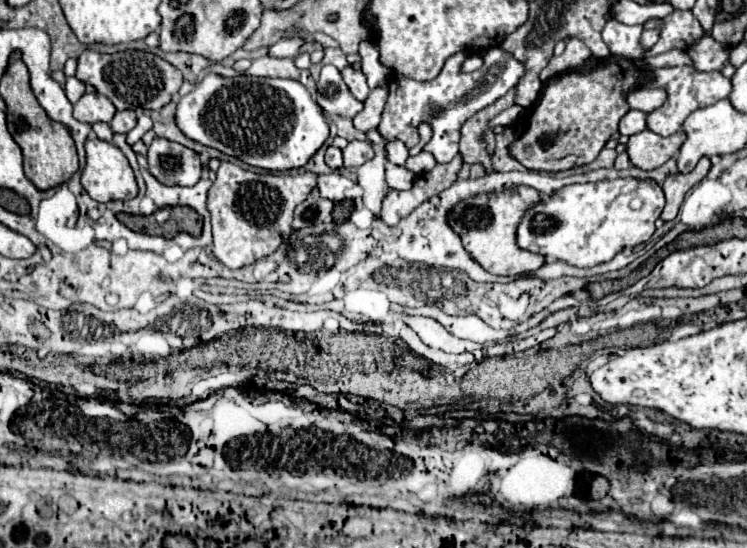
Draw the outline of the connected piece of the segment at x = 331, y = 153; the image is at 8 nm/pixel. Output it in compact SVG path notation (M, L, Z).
M328 146L328 150L326 150L326 164L330 166L330 168L340 168L342 166L342 150L340 148L336 148L336 146Z

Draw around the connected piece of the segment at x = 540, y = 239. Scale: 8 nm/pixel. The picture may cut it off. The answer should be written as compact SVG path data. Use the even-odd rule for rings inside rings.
M616 178L596 184L572 184L526 210L516 230L516 242L522 250L590 268L612 260L626 246L648 242L656 230L662 206L664 194L654 180Z

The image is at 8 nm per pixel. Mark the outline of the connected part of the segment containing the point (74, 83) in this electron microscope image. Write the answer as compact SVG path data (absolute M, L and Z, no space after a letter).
M72 76L72 78L66 80L66 88L64 88L64 90L66 90L68 100L70 100L72 104L76 104L76 102L80 100L80 96L84 94L84 84L82 84L78 78Z

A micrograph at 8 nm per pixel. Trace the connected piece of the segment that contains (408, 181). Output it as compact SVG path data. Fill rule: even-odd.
M386 164L386 182L390 188L394 190L410 190L412 184L416 180L416 174L406 170L404 166L396 166L396 164Z

